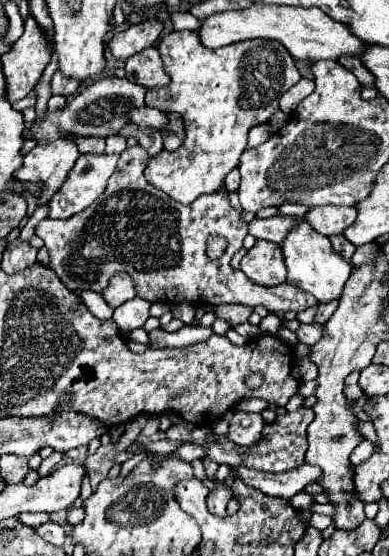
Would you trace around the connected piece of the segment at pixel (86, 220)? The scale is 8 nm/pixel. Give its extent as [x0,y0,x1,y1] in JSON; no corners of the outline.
[35,145,317,313]

